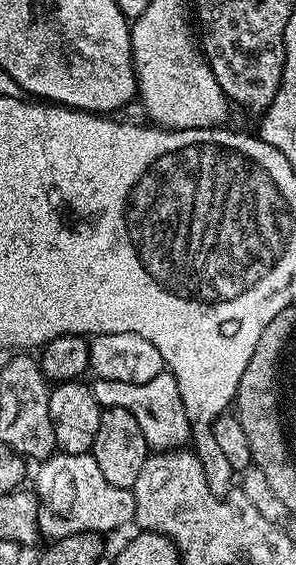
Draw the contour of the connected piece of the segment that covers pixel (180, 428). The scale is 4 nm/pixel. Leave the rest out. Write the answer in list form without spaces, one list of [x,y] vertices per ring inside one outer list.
[[[164,369],[157,377],[153,377],[153,381],[144,383],[126,383],[100,378],[96,378],[94,382],[90,384],[90,388],[93,397],[97,397],[100,408],[123,407],[129,413],[133,413],[133,417],[137,417],[137,425],[141,425],[141,433],[145,433],[145,441],[152,452],[183,449],[192,442],[191,416],[185,409],[185,401],[181,401],[181,389],[177,389],[177,381],[170,371]]]

